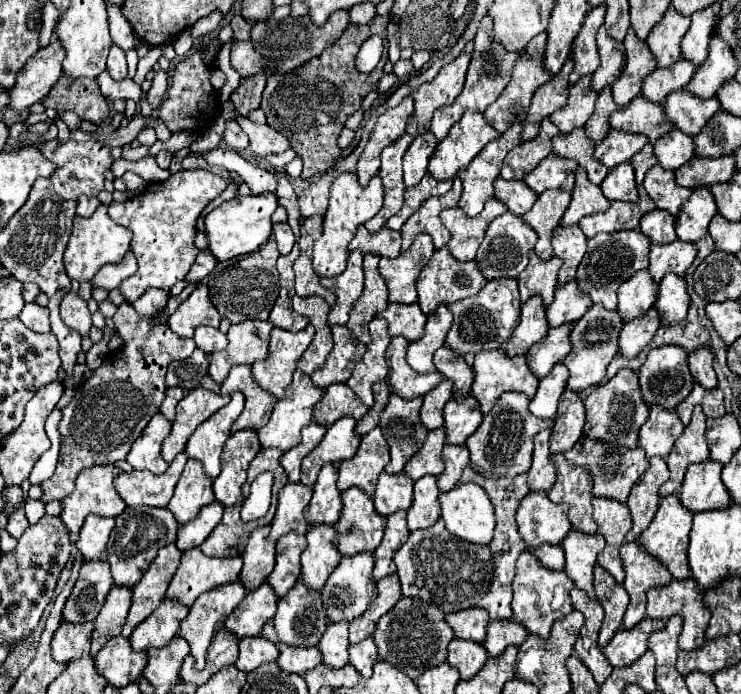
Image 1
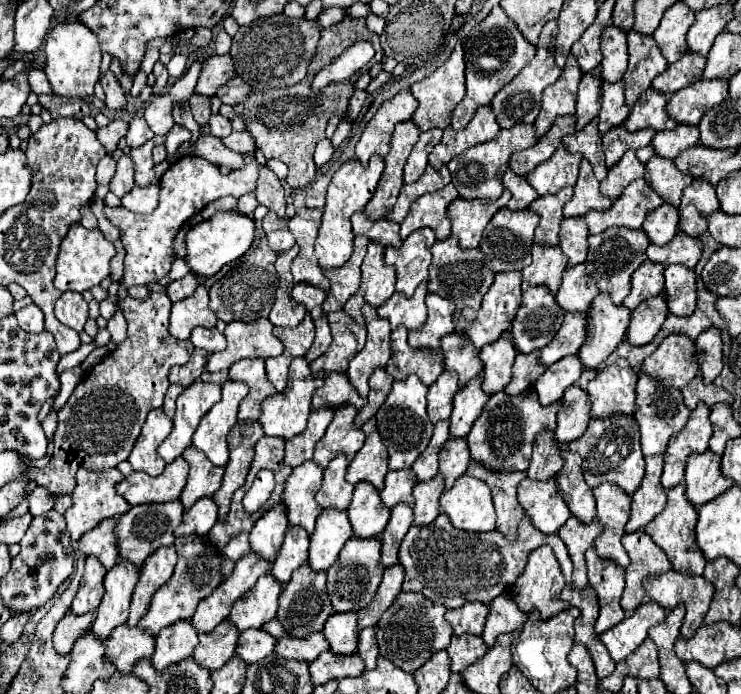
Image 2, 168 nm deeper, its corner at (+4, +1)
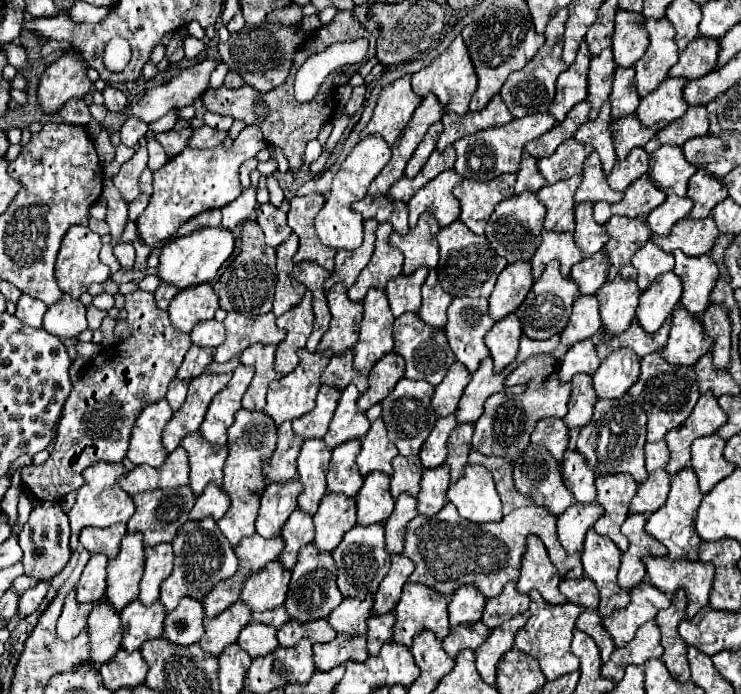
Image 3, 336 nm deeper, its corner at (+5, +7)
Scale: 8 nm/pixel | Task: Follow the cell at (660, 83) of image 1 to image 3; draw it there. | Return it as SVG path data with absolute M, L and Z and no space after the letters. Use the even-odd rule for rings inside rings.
M697 36L679 54L679 62L669 70L669 76L685 80L701 78L715 68L717 52L719 52L717 40L705 40L703 36Z

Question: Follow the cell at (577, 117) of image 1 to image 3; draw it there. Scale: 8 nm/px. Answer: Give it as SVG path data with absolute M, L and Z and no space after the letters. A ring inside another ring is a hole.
M605 48L599 56L591 58L589 68L589 88L587 88L587 102L591 104L589 116L597 116L601 104L607 100L611 92L611 76L615 72L615 62L611 56L611 48Z

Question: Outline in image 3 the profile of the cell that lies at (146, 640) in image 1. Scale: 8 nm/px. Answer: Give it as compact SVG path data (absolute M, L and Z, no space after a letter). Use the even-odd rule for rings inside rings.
M211 518L185 522L173 540L173 552L175 552L175 566L171 576L161 584L161 596L159 596L159 602L163 604L165 612L175 610L179 600L185 596L203 600L203 596L207 596L217 582L231 578L239 568L239 560L233 548L229 546L227 538L219 532L217 540L217 526L215 520Z

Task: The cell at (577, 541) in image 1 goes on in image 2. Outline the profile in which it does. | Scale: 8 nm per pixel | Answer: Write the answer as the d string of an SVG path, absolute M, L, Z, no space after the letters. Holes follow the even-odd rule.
M574 516L558 530L562 542L568 548L570 560L574 562L574 572L572 572L574 582L572 582L572 586L576 586L578 590L584 590L588 586L584 552L594 546L594 540L602 534L602 530L604 530L604 524L600 520L584 524L578 518L574 518Z

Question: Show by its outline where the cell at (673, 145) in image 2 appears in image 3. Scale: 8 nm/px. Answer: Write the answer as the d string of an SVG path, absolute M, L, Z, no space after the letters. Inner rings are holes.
M691 106L687 108L687 112L667 124L665 128L661 128L657 132L657 140L661 144L675 144L675 146L683 146L689 138L695 138L695 136L705 136L709 130L709 120L707 120L707 110L705 106Z

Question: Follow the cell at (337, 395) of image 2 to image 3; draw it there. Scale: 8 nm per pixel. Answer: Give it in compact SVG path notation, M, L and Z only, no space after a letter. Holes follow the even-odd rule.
M345 352L343 356L333 356L327 368L333 368L337 388L343 388L343 386L352 383L361 394L367 392L367 388L369 388L368 378L365 378L360 372L355 372L353 352Z

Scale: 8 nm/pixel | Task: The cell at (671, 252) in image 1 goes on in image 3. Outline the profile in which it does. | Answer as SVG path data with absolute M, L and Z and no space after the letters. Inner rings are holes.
M707 216L705 220L683 218L681 222L675 224L675 228L667 238L653 236L651 240L663 252L683 250L687 256L703 256L703 254L709 254L709 250L713 248L717 234L719 230L715 228L715 222L711 216Z

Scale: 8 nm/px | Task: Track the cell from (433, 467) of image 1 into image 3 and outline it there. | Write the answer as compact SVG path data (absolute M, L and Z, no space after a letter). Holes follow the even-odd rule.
M455 414L445 416L445 418L437 418L435 428L431 430L427 442L423 444L423 448L419 452L423 468L437 468L437 466L441 466L445 462L445 458L447 458L447 446L445 444L447 444L449 432L455 426L457 426Z

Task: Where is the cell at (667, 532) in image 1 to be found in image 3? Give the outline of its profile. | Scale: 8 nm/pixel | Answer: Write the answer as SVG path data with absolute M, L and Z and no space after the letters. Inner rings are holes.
M683 468L675 476L671 476L671 490L667 496L665 506L661 506L657 512L653 512L645 524L645 530L659 540L661 544L667 546L671 560L699 560L699 546L701 538L695 530L695 520L697 520L697 508L701 504L703 494L699 492L699 484L695 480L695 472L691 468Z

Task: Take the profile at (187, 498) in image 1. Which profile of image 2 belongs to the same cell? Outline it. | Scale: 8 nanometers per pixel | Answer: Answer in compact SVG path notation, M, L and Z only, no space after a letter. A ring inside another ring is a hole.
M188 446L182 454L184 460L188 460L190 464L190 476L188 482L180 494L180 500L184 504L184 508L188 510L190 506L194 506L194 502L202 496L212 496L222 482L222 474L224 468L222 466L214 466L198 448Z

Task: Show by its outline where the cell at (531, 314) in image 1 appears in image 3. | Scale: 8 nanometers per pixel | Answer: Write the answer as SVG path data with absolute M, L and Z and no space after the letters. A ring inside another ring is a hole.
M551 262L547 264L545 272L541 274L541 278L533 284L533 288L529 290L525 302L521 304L521 308L515 312L519 316L523 334L535 340L547 340L555 334L559 334L565 326L567 320L571 316L571 304L577 298L577 288L575 282L571 282L569 278L563 278L559 272L559 262Z

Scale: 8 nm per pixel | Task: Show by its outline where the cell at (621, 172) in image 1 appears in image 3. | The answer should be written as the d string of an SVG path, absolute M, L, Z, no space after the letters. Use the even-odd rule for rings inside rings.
M633 148L625 160L619 160L611 174L607 176L607 184L615 190L625 190L633 180L643 176L649 170L649 154L643 148Z

